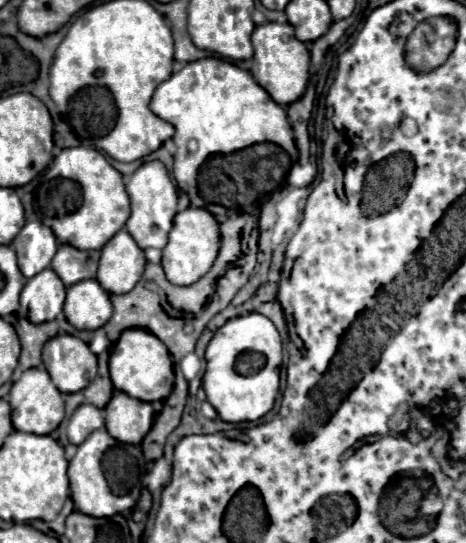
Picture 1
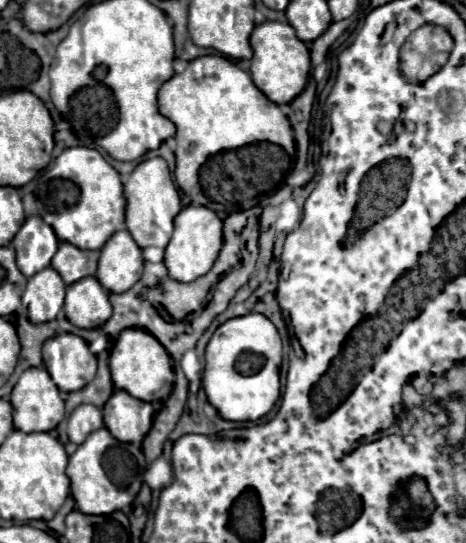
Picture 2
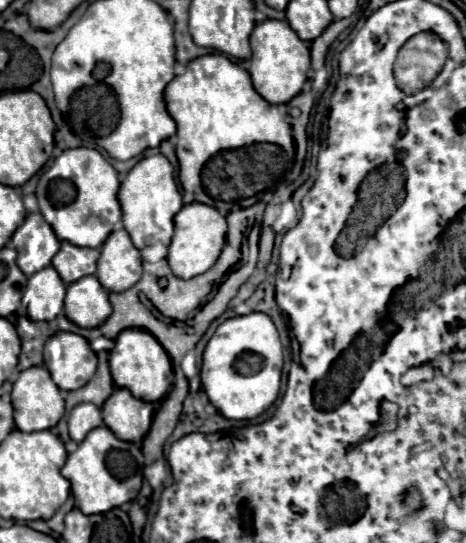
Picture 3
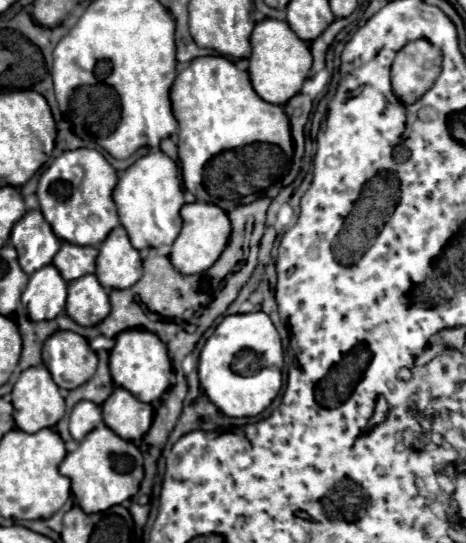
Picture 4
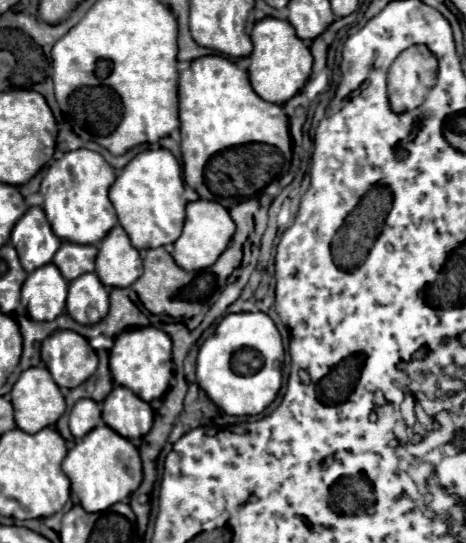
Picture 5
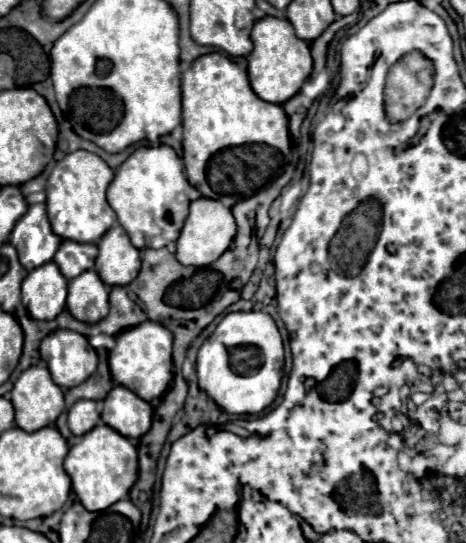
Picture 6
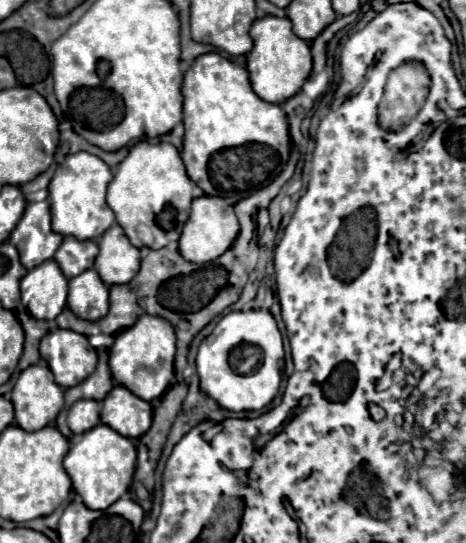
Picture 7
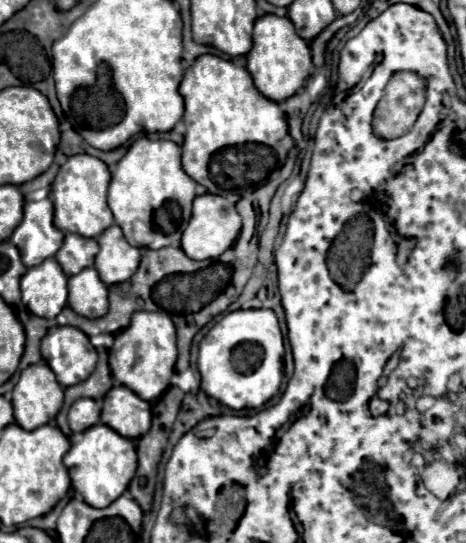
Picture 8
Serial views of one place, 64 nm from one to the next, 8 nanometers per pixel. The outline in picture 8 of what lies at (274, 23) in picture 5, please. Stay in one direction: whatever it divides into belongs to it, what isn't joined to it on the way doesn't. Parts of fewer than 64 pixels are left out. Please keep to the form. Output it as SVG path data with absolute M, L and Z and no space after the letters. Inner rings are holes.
M266 14L256 20L252 30L252 40L254 40L254 46L248 52L246 68L252 74L252 80L258 92L272 102L284 102L286 98L294 96L302 88L304 80L314 72L310 48L296 34L294 24L288 18Z

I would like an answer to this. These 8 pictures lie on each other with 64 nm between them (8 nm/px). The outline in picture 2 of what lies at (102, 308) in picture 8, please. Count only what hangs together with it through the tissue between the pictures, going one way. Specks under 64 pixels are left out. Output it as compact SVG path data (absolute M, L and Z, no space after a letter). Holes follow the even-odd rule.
M84 278L78 280L76 284L70 284L66 288L66 300L64 300L66 318L78 328L100 328L112 316L112 304L108 296L110 292L104 290L96 278Z

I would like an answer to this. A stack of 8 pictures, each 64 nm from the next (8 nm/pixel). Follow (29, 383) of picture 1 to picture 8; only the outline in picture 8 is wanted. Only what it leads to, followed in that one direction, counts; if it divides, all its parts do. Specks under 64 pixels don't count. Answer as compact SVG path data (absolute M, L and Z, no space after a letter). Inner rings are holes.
M46 362L32 364L26 370L22 370L18 384L12 390L12 406L14 406L14 420L24 430L36 430L56 418L64 402L64 388L56 382L54 372L48 368Z

